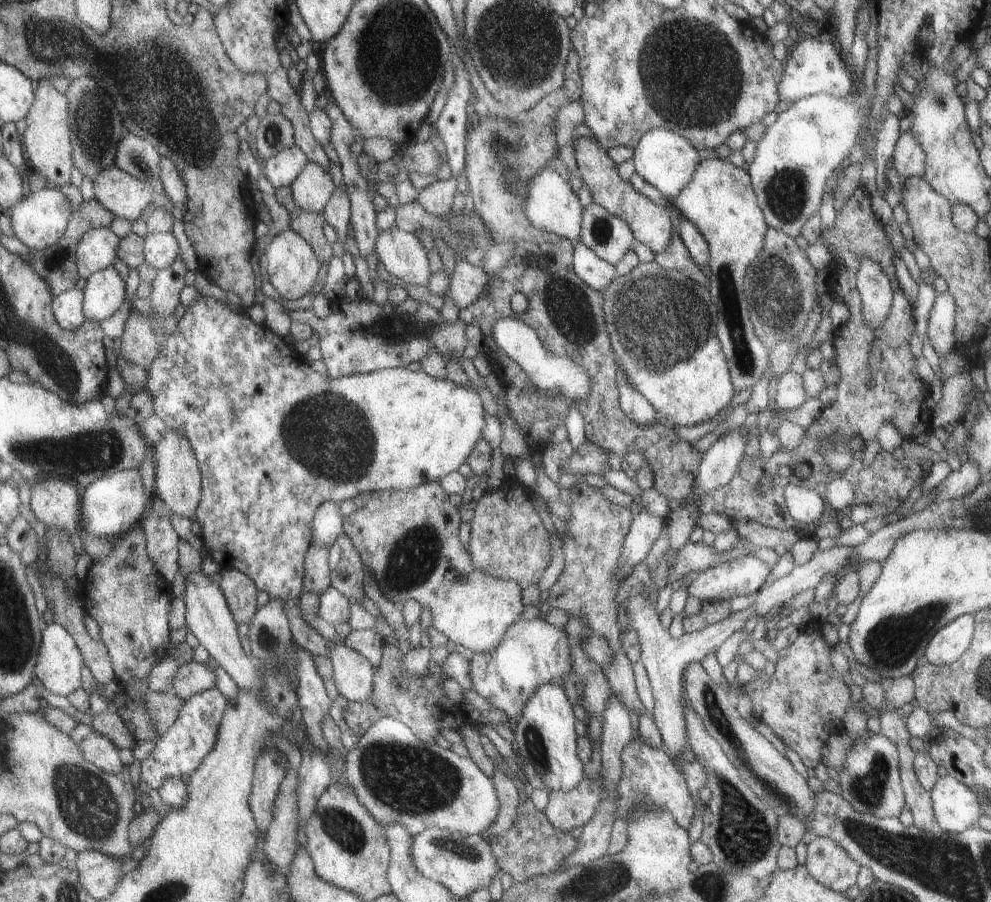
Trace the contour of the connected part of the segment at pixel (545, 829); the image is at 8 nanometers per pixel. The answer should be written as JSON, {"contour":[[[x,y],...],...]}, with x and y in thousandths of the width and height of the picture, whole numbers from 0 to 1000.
{"contour":[[[534,885],[525,887],[516,918],[504,927],[493,927],[493,935],[497,951],[502,955],[502,962],[506,969],[512,967],[516,971],[517,980],[561,966],[568,958],[570,949],[582,938],[580,929],[574,924],[560,920],[549,901],[542,898]]]}

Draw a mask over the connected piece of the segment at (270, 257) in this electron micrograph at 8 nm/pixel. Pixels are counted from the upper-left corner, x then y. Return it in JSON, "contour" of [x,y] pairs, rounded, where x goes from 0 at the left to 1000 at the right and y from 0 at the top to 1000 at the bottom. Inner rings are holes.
{"contour":[[[292,253],[273,263],[272,269],[268,273],[266,286],[273,315],[282,322],[286,331],[304,331],[305,328],[314,324],[314,319],[318,319],[318,313],[324,302],[324,288],[320,286],[316,273],[298,255]]]}

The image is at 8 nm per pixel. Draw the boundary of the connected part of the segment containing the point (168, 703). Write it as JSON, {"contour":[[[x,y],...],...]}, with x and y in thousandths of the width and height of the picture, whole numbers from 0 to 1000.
{"contour":[[[150,765],[145,775],[146,783],[148,783],[150,792],[153,793],[156,812],[160,817],[164,816],[179,800],[187,778],[179,772],[166,769],[166,766],[156,767]]]}

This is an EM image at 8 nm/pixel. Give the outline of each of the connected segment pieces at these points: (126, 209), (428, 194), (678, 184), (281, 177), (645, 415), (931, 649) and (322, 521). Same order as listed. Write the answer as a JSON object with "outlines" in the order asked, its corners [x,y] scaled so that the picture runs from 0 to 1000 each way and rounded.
{"outlines":[[[[118,183],[110,184],[93,200],[94,213],[108,233],[117,241],[136,246],[154,226],[156,211],[149,202],[126,191]]],[[[455,195],[449,201],[434,203],[425,210],[421,223],[425,228],[429,229],[429,233],[433,234],[433,237],[449,239],[457,231],[460,206],[461,200],[459,195]]],[[[657,143],[646,151],[638,165],[640,191],[677,223],[697,200],[701,184],[703,184],[703,180],[706,180],[703,167],[704,165],[699,164],[689,151],[685,151],[679,145]]],[[[298,160],[266,180],[266,194],[277,210],[294,206],[311,182],[311,172]]],[[[622,410],[621,424],[624,451],[633,465],[639,467],[643,472],[653,472],[653,470],[657,471],[667,467],[655,446],[643,432],[639,432],[639,428],[631,421],[631,417],[625,410]]],[[[976,680],[963,685],[951,694],[935,711],[931,729],[940,737],[955,737],[966,732],[981,708],[983,680]]],[[[328,557],[320,568],[316,582],[315,603],[336,605],[348,590],[348,572],[342,567],[344,557]]]]}

